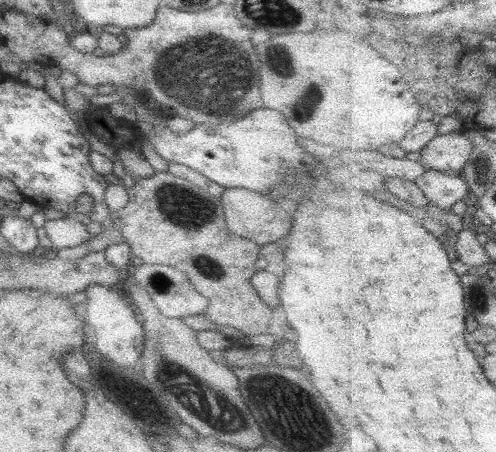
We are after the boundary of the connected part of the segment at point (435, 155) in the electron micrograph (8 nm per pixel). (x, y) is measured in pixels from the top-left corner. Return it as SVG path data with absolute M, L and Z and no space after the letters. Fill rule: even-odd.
M459 131L436 136L421 152L421 161L444 173L461 173L471 160L476 146Z

